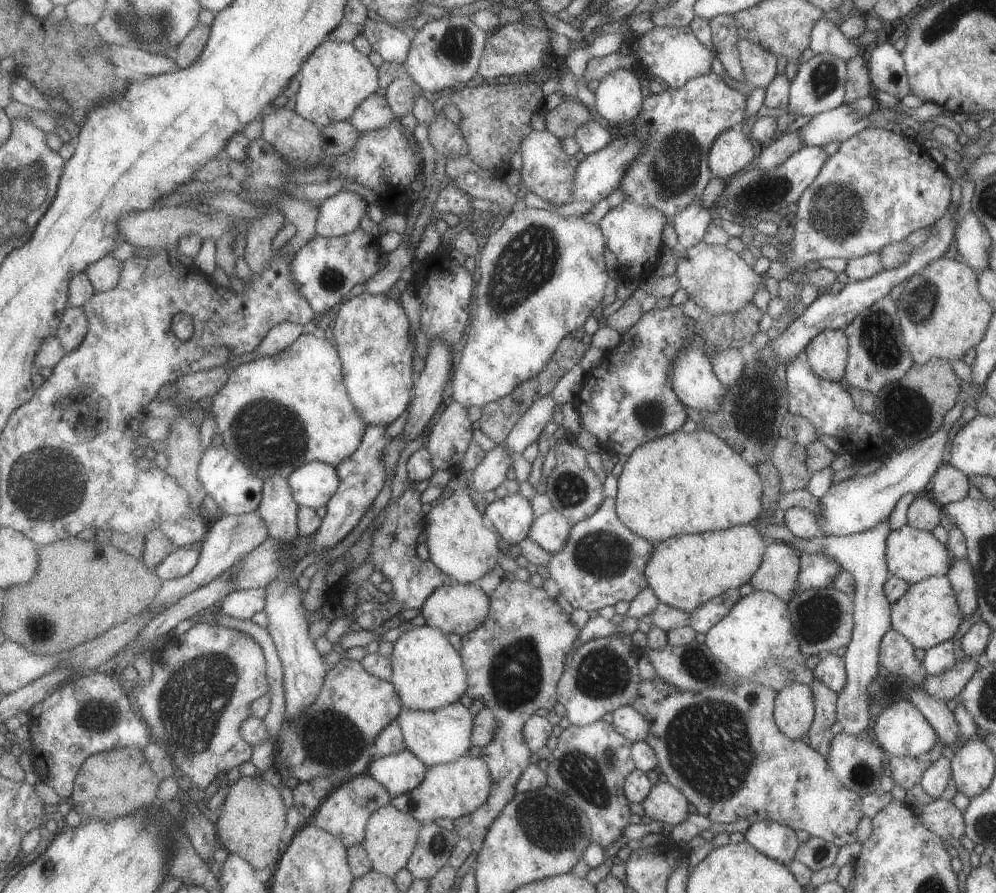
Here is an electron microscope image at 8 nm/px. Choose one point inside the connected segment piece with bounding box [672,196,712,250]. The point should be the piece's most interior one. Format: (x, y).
(691, 224)

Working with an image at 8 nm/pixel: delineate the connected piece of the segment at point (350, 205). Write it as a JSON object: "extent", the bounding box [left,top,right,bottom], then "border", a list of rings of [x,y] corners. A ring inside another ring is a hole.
{"extent":[316,190,370,237],"border":[[[343,190],[321,202],[316,234],[342,237],[360,230],[362,218],[368,215],[370,203],[356,192]]]}

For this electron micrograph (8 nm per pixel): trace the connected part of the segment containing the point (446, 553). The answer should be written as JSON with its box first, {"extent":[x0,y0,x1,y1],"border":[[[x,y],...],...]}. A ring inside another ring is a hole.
{"extent":[426,491,500,584],"border":[[[469,491],[454,492],[449,498],[433,504],[433,509],[426,517],[427,544],[432,561],[456,580],[466,584],[478,584],[480,580],[496,566],[500,550],[499,531],[493,532],[484,524],[484,514],[470,496]]]}

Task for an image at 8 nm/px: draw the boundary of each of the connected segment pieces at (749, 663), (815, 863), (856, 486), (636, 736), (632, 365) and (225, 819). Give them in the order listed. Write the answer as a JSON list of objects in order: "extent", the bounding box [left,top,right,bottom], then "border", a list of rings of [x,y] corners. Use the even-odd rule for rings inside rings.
[{"extent":[705,590,814,692],"border":[[[754,590],[743,596],[730,609],[728,616],[714,624],[705,637],[710,652],[738,677],[768,686],[776,692],[784,690],[790,682],[808,686],[814,682],[814,672],[806,666],[808,657],[800,652],[800,644],[794,634],[788,602],[776,594]]]},{"extent":[794,837,839,871],"border":[[[810,837],[806,842],[800,842],[794,859],[800,861],[810,870],[818,871],[826,866],[832,866],[838,856],[839,848],[823,838]]]},{"extent":[815,425,948,536],"border":[[[942,425],[932,436],[884,458],[882,466],[870,476],[850,477],[832,485],[826,496],[819,498],[820,512],[815,514],[821,532],[824,535],[850,536],[872,530],[894,514],[894,506],[904,494],[912,492],[918,496],[926,493],[933,474],[942,466],[945,458],[944,446],[948,442],[948,433],[946,426]]]},{"extent":[612,705,650,742],"border":[[[632,705],[622,706],[612,713],[612,726],[630,742],[645,741],[650,732],[650,724]]]},{"extent":[576,305,720,457],"border":[[[670,305],[663,309],[655,307],[643,312],[640,320],[628,332],[621,335],[620,344],[610,352],[605,351],[601,364],[590,369],[591,372],[586,379],[586,389],[576,400],[576,404],[580,408],[582,425],[596,436],[602,449],[616,450],[618,456],[626,454],[630,457],[639,446],[646,442],[681,430],[688,418],[688,406],[680,402],[672,388],[672,380],[668,378],[672,360],[684,348],[684,344],[694,332],[702,340],[709,355],[720,352],[720,349],[713,348],[712,342],[704,336],[702,321],[703,318],[694,320],[685,316],[682,307],[678,305]]]},{"extent":[218,776,288,870],"border":[[[242,776],[233,784],[218,821],[219,837],[230,854],[242,856],[258,870],[279,863],[284,855],[284,832],[288,828],[288,809],[280,789],[262,776]]]}]

